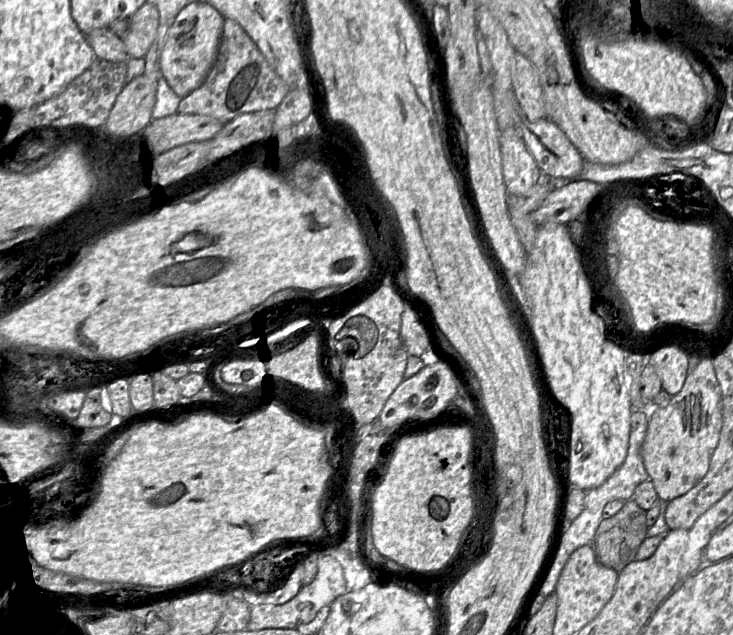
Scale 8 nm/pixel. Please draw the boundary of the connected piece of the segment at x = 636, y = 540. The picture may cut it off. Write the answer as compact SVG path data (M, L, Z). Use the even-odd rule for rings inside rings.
M630 499L625 502L618 513L610 518L602 519L591 544L599 563L619 573L634 561L640 545L647 538L649 527L646 516L647 511Z

